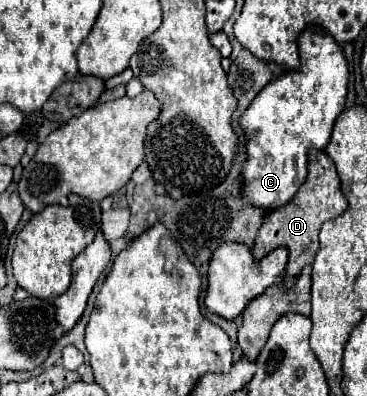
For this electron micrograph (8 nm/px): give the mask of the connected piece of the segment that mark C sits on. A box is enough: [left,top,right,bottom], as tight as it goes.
[240,28,348,210]

